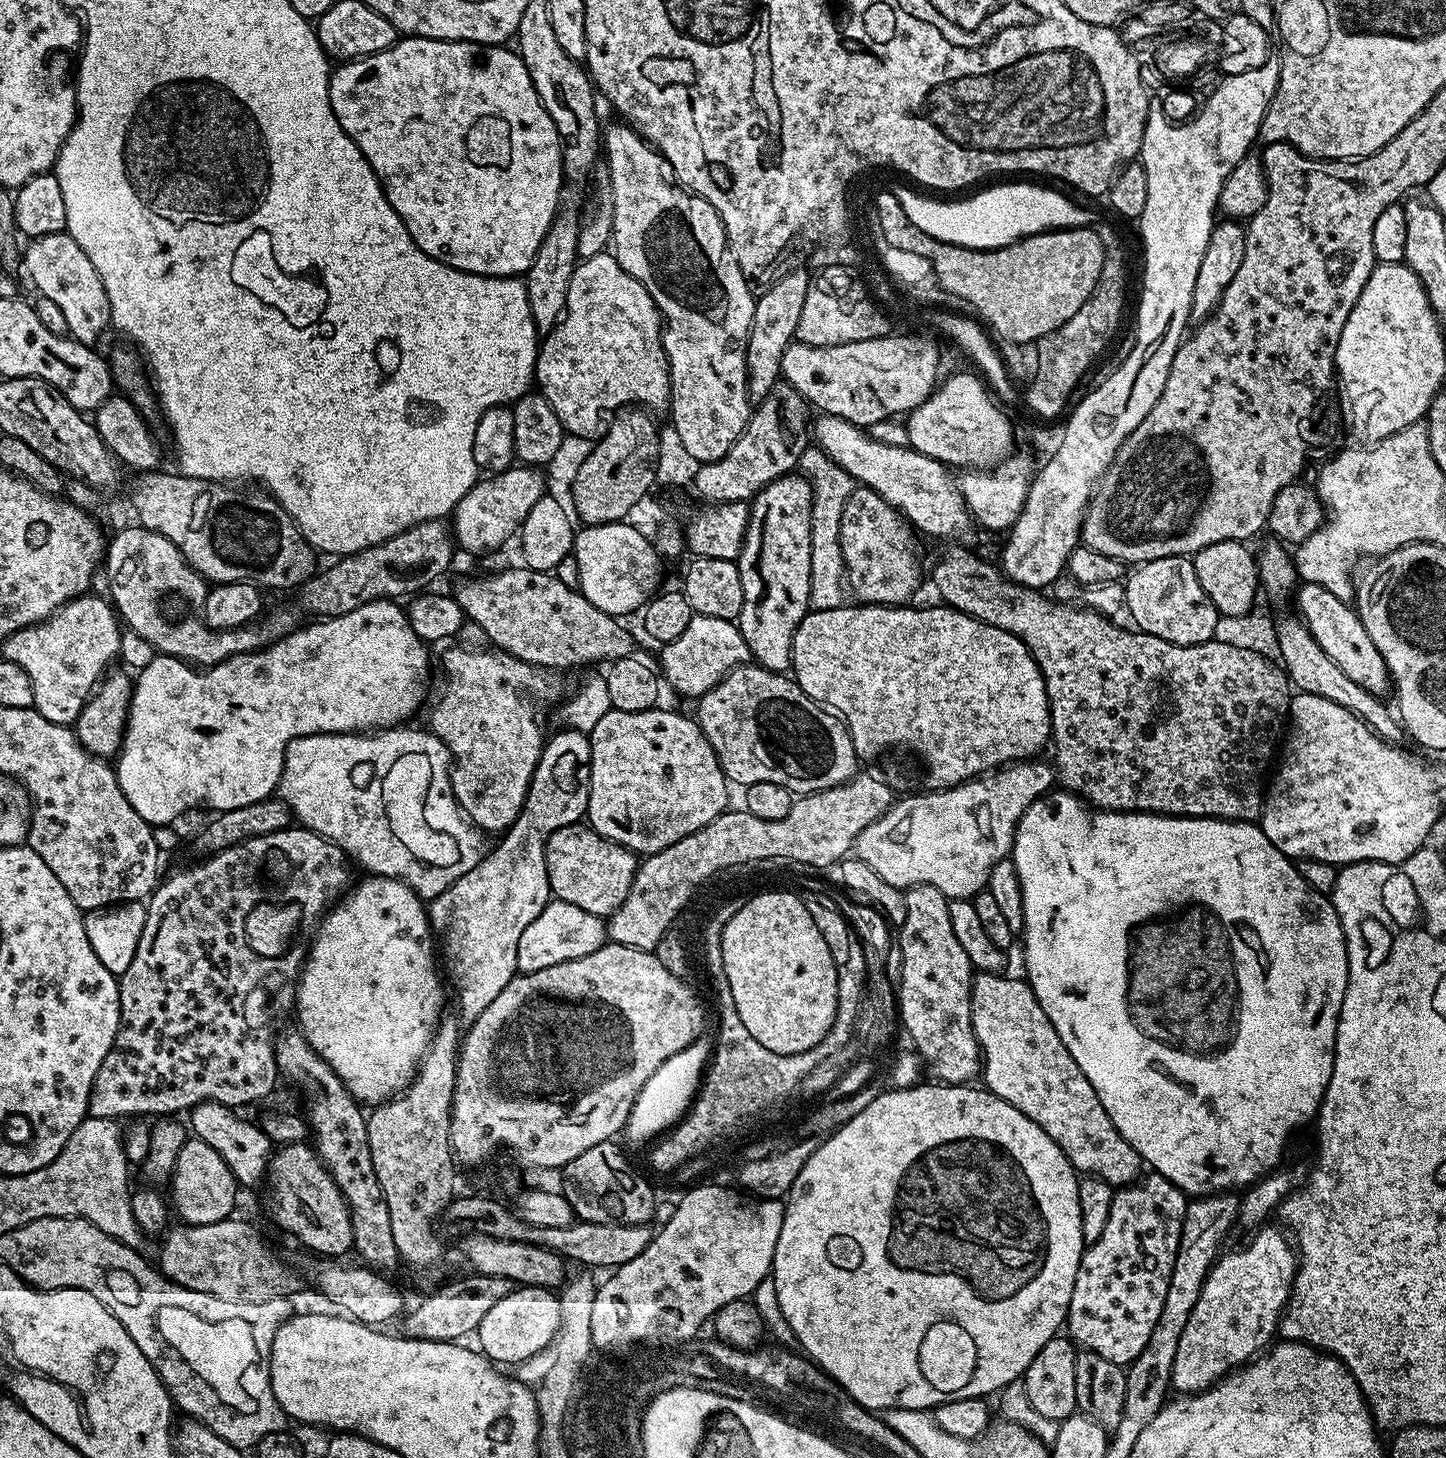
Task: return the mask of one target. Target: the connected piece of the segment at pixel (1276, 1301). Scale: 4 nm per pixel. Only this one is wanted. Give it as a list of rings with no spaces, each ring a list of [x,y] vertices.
[[[1268,1227],[1255,1229],[1251,1233],[1252,1241],[1245,1248],[1237,1252],[1225,1251],[1208,1271],[1198,1302],[1186,1322],[1186,1330],[1182,1330],[1182,1338],[1178,1338],[1178,1350],[1174,1354],[1172,1367],[1172,1388],[1178,1390],[1177,1393],[1191,1394],[1211,1388],[1217,1380],[1223,1380],[1237,1368],[1249,1363],[1273,1343],[1280,1327],[1280,1318],[1288,1307],[1292,1283],[1296,1281],[1298,1252],[1283,1227]]]

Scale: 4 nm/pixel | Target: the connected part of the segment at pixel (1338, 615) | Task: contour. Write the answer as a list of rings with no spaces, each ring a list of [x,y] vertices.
[[[1301,583],[1295,593],[1294,601],[1300,607],[1298,616],[1308,627],[1314,642],[1329,655],[1329,658],[1338,664],[1342,674],[1346,674],[1351,682],[1356,682],[1366,691],[1370,691],[1377,697],[1383,697],[1384,691],[1389,691],[1390,677],[1388,667],[1378,654],[1374,642],[1370,642],[1370,634],[1366,634],[1366,626],[1362,626],[1360,616],[1356,613],[1351,603],[1344,603],[1330,594],[1329,590],[1320,585]]]

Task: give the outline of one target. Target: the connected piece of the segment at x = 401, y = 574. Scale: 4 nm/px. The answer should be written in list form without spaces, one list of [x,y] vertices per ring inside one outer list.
[[[443,519],[427,520],[394,534],[394,538],[386,542],[339,557],[325,572],[317,571],[300,585],[301,606],[313,612],[313,617],[327,618],[350,614],[350,610],[358,610],[358,606],[366,606],[366,602],[423,593],[427,589],[424,587],[452,564],[454,532],[444,523]]]

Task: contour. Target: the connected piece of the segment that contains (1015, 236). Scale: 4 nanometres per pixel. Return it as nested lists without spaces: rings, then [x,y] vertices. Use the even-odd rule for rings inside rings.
[[[997,183],[992,186],[992,236],[988,236],[988,196],[980,194],[980,200],[976,200],[976,212],[972,212],[972,208],[968,208],[968,196],[944,202],[926,198],[906,186],[895,185],[892,191],[914,226],[932,238],[964,248],[968,248],[968,240],[972,240],[972,224],[976,224],[976,240],[972,240],[972,248],[976,244],[995,244],[998,248],[1002,242],[1020,240],[1035,232],[1082,228],[1093,223],[1086,209],[1071,204],[1062,193],[1052,188],[1039,188],[1036,184]]]

